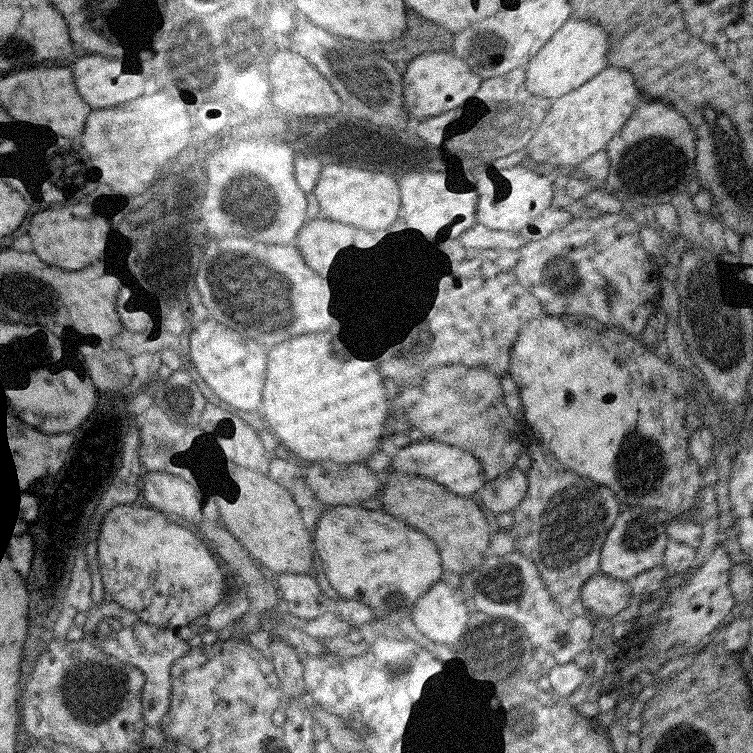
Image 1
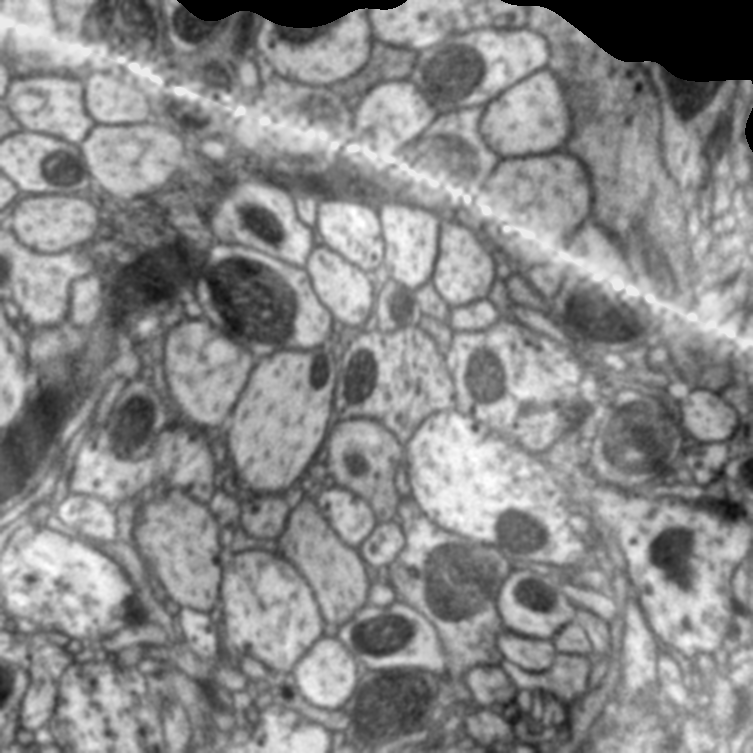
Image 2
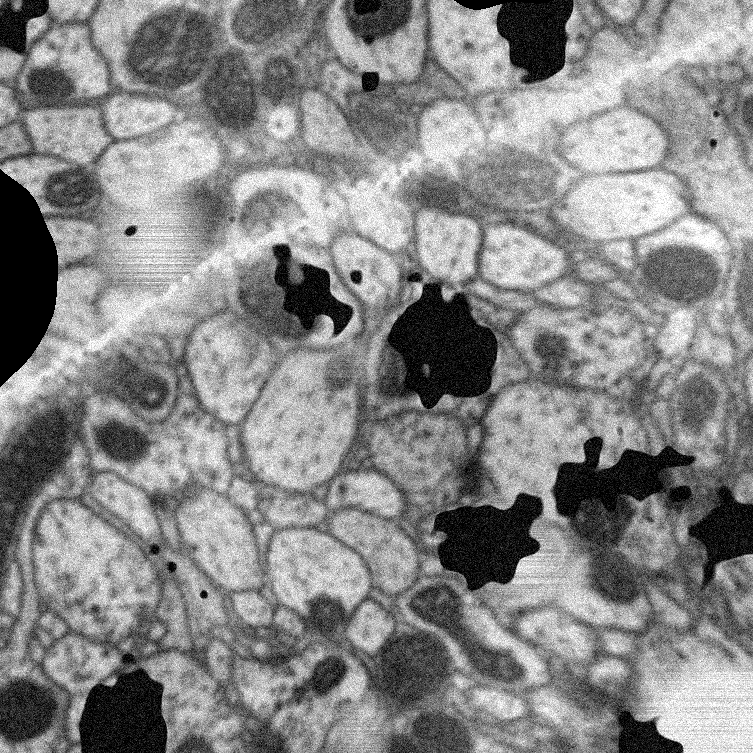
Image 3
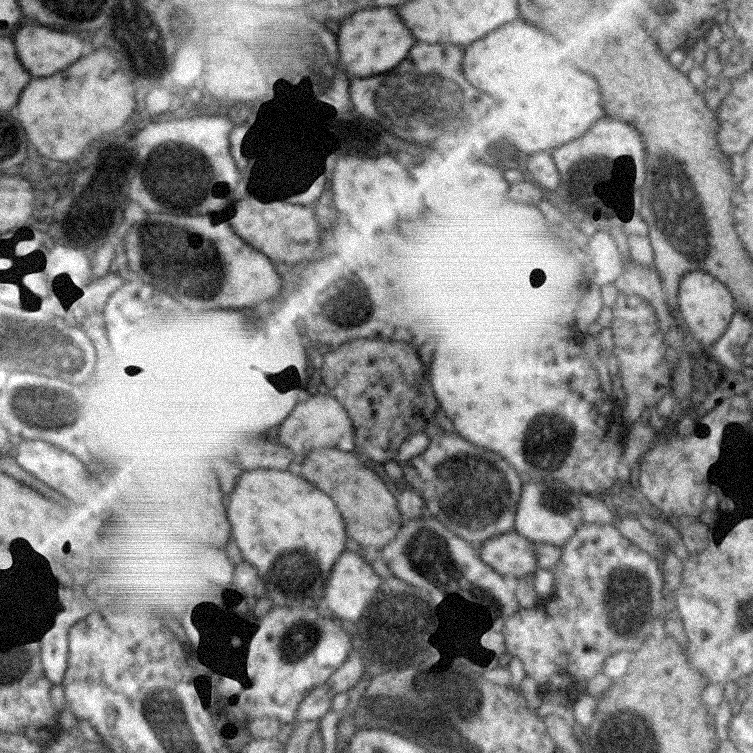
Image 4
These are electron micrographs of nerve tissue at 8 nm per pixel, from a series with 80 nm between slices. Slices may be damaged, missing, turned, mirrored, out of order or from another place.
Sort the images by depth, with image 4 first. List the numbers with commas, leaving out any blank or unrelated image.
4, 3, 1, 2

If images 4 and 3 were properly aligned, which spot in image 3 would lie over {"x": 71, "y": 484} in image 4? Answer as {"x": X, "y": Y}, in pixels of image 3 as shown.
{"x": 138, "y": 520}

